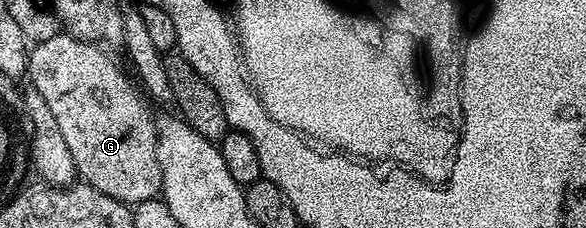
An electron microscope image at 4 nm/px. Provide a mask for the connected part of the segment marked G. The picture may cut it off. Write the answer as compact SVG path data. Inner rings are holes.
M59 31L52 39L44 39L44 43L34 45L29 50L28 81L44 95L49 110L56 118L72 153L77 176L85 184L96 187L96 191L104 191L104 195L112 195L112 199L133 207L141 201L155 200L162 191L158 126L155 118L150 118L150 109L142 102L143 94L131 74L126 74L121 63L106 49L109 48L92 41L81 41L65 31Z

